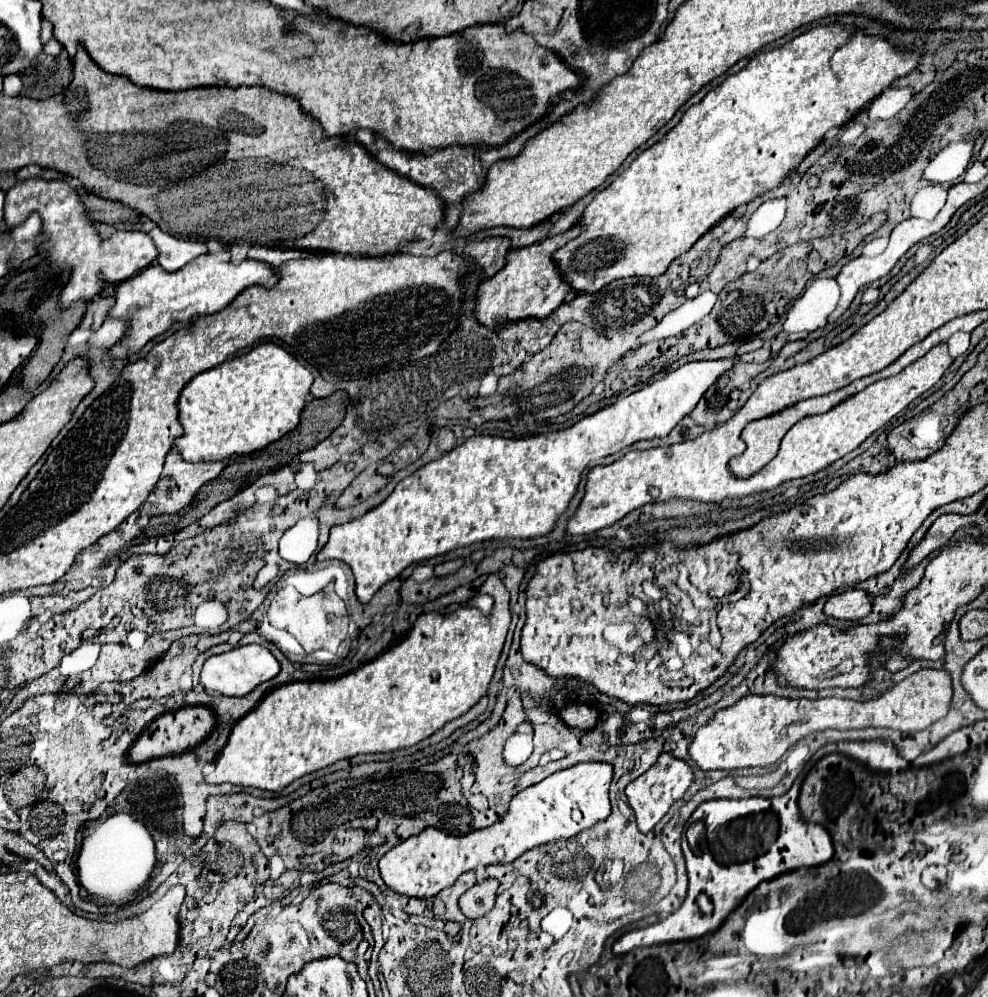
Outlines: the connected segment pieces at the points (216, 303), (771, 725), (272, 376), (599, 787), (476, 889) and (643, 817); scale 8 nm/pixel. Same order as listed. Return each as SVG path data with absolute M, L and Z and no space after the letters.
M220 250L218 254L202 254L176 272L166 272L162 266L150 264L138 276L116 286L116 304L110 308L106 318L122 318L126 320L128 328L124 336L108 350L108 356L128 358L140 352L150 340L164 334L174 322L190 322L196 316L224 310L246 288L272 288L276 286L278 278L280 276L276 274L274 266L268 262L246 258L242 264L232 264L228 250Z
M920 670L898 682L876 700L856 702L844 698L778 698L748 694L734 706L720 710L706 726L698 728L688 752L694 764L708 770L734 770L746 766L770 766L798 740L822 730L850 728L894 728L902 732L918 732L944 718L952 700L952 682L946 670Z
M272 342L200 372L180 392L178 418L184 434L174 440L174 446L188 462L224 460L232 454L262 450L298 426L312 380L292 354Z
M582 762L556 772L536 786L516 794L506 816L490 828L476 830L462 838L448 836L436 828L428 828L418 836L410 836L380 858L380 876L386 886L398 894L432 898L440 890L452 886L460 874L474 870L480 864L508 864L534 846L562 838L568 840L608 818L612 776L612 764L606 762Z
M484 880L466 890L458 900L462 914L468 920L478 920L484 914L488 914L496 902L496 890L498 890L498 880Z
M662 752L658 762L648 772L644 772L632 784L628 784L626 796L628 796L628 802L634 810L636 824L640 828L640 832L650 832L662 820L662 816L672 808L672 804L676 800L684 798L684 794L686 794L686 790L690 788L692 782L694 782L692 768L684 760L678 760L672 754Z

